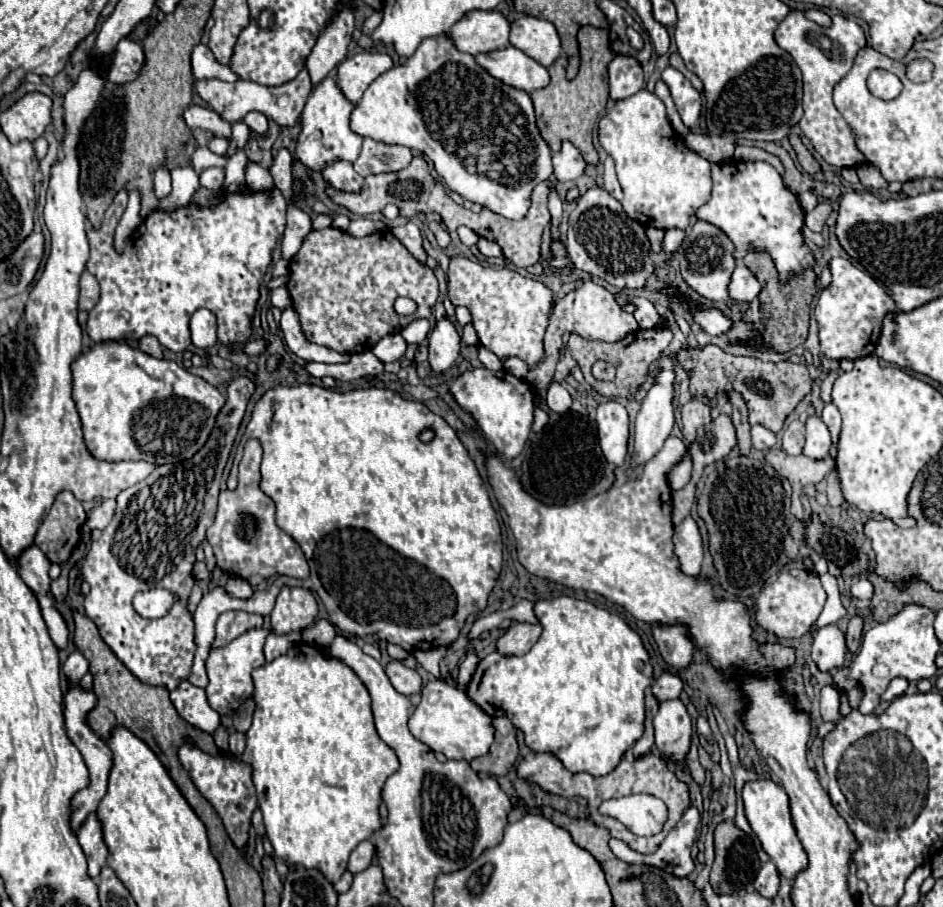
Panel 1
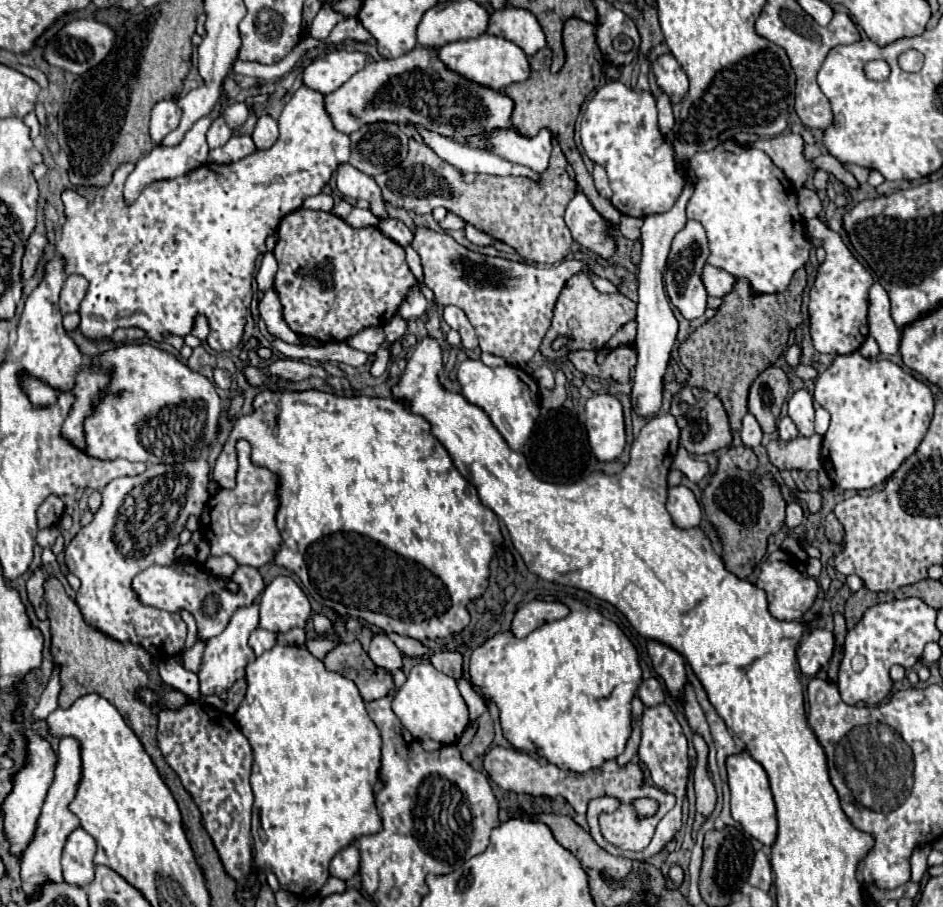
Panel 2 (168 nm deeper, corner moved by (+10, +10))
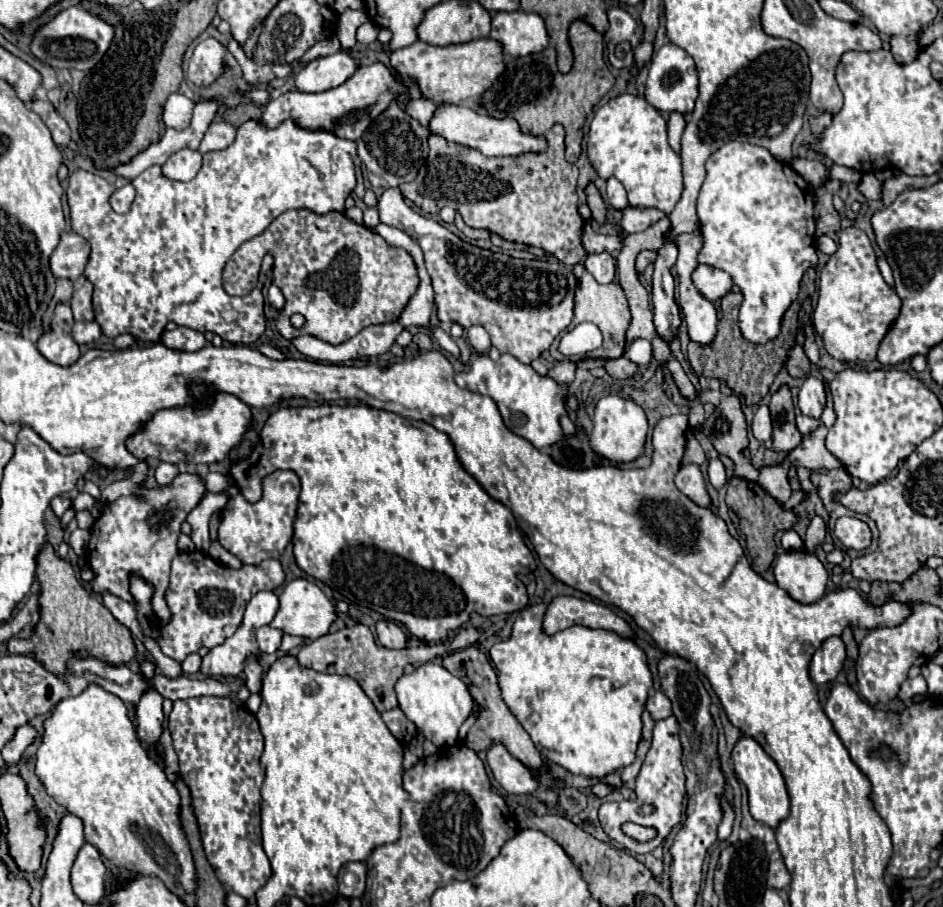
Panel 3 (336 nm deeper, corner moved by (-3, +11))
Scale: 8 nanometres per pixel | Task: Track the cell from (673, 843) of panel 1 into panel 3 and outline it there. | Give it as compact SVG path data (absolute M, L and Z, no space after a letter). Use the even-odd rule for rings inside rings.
M674 715L656 721L654 727L654 739L652 747L648 751L648 767L640 769L640 775L636 779L636 793L640 799L648 801L648 825L658 829L658 837L648 841L648 847L628 847L632 853L650 853L656 847L662 845L662 841L668 837L668 833L682 823L682 801L686 795L686 775L682 765L682 743L680 743L680 725Z

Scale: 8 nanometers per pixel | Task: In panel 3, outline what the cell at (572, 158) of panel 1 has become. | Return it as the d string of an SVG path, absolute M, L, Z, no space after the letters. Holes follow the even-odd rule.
M458 105L438 107L434 119L430 121L430 131L452 143L478 149L486 157L518 157L524 153L544 153L548 149L548 139L544 135L540 137L524 135L516 119L494 119L488 113L476 113L468 107L458 107Z

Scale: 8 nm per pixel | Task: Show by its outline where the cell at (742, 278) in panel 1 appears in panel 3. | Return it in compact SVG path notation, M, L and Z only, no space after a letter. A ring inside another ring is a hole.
M710 265L696 267L696 275L692 275L692 279L696 279L696 287L700 287L700 293L710 301L730 293L734 285L732 277L726 271L710 267Z

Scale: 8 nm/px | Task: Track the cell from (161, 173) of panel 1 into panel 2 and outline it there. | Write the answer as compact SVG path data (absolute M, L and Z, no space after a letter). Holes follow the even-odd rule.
M161 100L153 106L150 114L149 133L157 146L161 144L163 136L167 136L171 130L177 128L179 118L181 118L181 112L175 100Z

